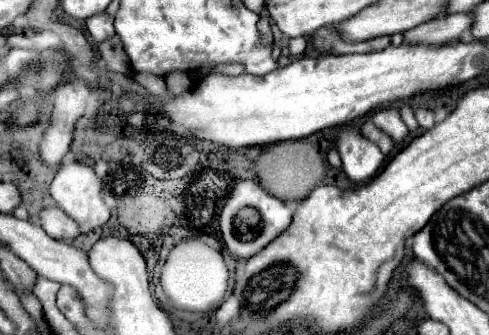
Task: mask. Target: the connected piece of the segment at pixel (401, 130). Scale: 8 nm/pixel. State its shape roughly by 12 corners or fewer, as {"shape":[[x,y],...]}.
{"shape":[[396,108],[376,110],[372,114],[380,130],[394,142],[408,134]]}

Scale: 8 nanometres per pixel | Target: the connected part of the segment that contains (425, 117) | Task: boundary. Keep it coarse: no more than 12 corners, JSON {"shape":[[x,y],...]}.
{"shape":[[413,106],[418,124],[428,130],[434,126],[433,112]]}

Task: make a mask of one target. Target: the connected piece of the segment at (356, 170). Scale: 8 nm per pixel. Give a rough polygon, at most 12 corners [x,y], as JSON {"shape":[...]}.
{"shape":[[352,124],[336,130],[334,146],[356,184],[372,180],[386,158]]}

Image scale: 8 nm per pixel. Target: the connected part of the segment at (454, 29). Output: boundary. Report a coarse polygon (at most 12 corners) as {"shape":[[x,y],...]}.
{"shape":[[452,14],[404,32],[408,44],[444,44],[466,36],[470,18]]}

